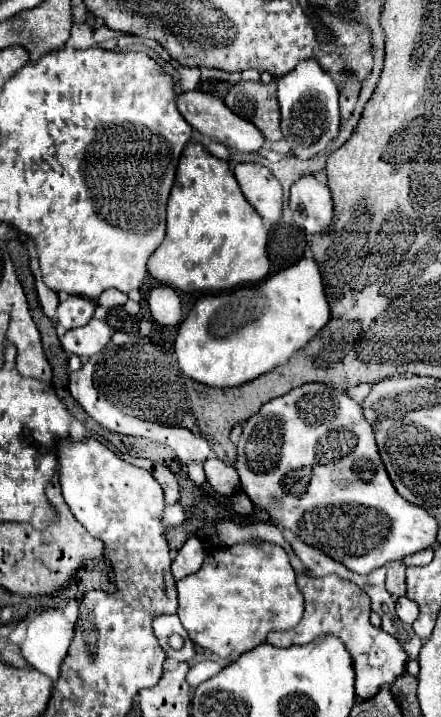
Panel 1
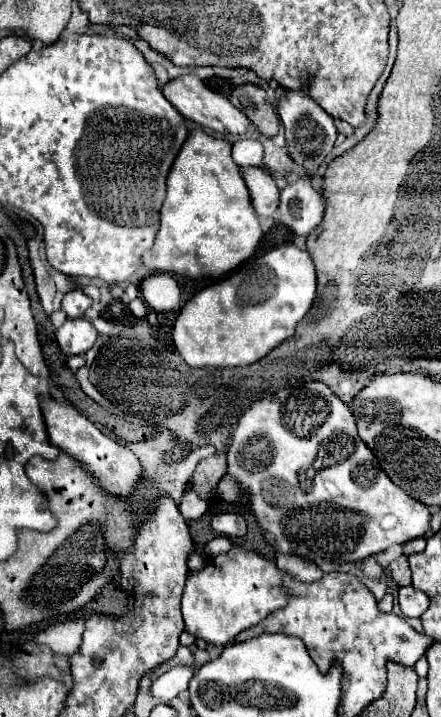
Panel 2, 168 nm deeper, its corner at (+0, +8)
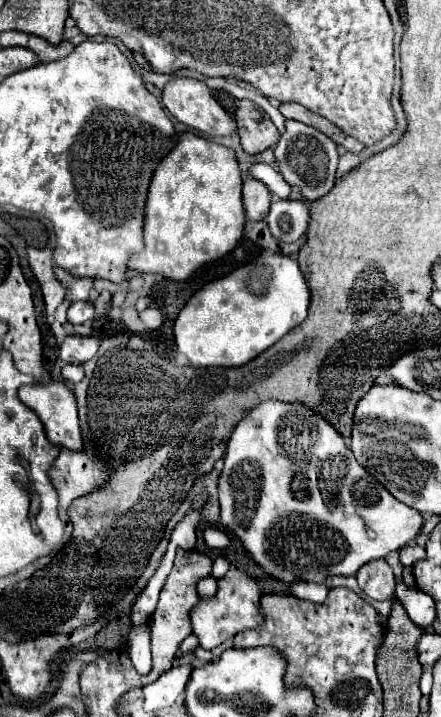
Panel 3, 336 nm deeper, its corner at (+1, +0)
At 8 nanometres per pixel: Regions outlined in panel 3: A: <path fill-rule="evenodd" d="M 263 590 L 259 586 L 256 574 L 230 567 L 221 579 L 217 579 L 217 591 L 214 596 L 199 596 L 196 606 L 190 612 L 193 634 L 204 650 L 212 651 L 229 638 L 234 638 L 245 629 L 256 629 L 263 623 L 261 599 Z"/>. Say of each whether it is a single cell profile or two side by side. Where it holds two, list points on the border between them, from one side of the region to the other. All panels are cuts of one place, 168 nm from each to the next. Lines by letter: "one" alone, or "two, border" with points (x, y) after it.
A: one

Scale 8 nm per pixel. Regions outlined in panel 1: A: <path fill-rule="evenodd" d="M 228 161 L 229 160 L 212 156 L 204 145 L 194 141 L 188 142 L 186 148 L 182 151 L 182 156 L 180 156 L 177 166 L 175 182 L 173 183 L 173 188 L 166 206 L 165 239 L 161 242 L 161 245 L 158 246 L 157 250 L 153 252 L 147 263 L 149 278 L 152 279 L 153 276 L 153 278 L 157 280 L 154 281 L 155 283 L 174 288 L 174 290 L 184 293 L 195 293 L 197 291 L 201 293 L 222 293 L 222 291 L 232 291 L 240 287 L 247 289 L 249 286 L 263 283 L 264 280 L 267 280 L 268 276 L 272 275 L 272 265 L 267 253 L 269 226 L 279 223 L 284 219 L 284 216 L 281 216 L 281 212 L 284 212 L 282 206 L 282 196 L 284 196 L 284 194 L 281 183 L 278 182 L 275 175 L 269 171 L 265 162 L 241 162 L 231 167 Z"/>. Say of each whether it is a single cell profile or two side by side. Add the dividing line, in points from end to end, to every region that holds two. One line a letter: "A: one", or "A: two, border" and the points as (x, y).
A: two, border (232, 167), (232, 173), (242, 195), (268, 226)

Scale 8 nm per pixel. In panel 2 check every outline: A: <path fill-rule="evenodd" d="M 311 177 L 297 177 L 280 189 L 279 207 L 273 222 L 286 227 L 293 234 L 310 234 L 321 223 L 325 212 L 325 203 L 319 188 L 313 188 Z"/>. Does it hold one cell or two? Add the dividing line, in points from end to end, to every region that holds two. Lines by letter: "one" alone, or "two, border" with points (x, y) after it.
A: one

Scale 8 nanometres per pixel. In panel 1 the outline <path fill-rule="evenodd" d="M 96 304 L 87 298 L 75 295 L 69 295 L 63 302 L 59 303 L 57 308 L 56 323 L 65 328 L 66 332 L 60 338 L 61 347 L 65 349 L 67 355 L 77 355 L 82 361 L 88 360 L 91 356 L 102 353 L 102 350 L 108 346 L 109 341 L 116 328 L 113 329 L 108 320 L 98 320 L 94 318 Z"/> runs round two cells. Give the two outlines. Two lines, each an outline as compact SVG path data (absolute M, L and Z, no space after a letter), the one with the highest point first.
M69 295L59 303L55 321L65 330L80 328L94 318L95 308L94 301L81 296Z
M91 318L85 326L66 330L60 338L61 347L65 349L67 355L80 356L84 362L91 356L101 354L102 350L108 346L115 331L116 328L113 329L108 320Z

